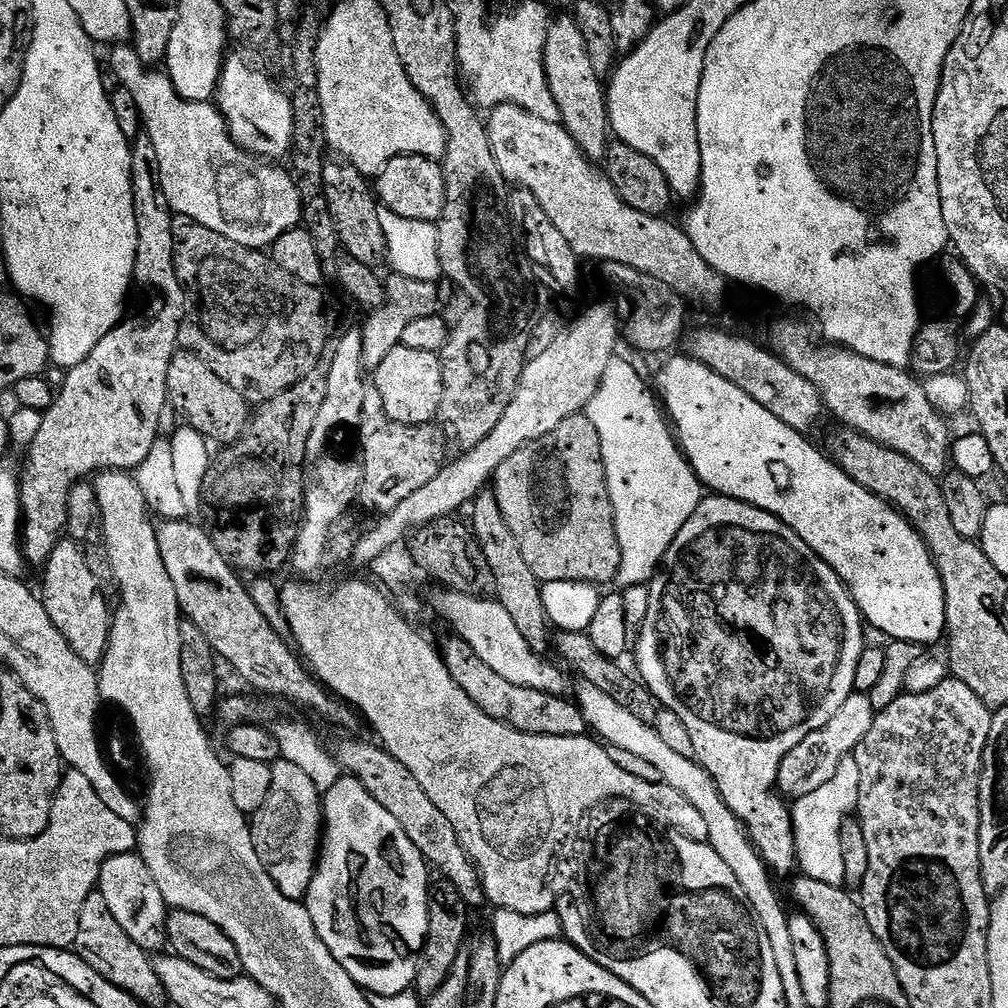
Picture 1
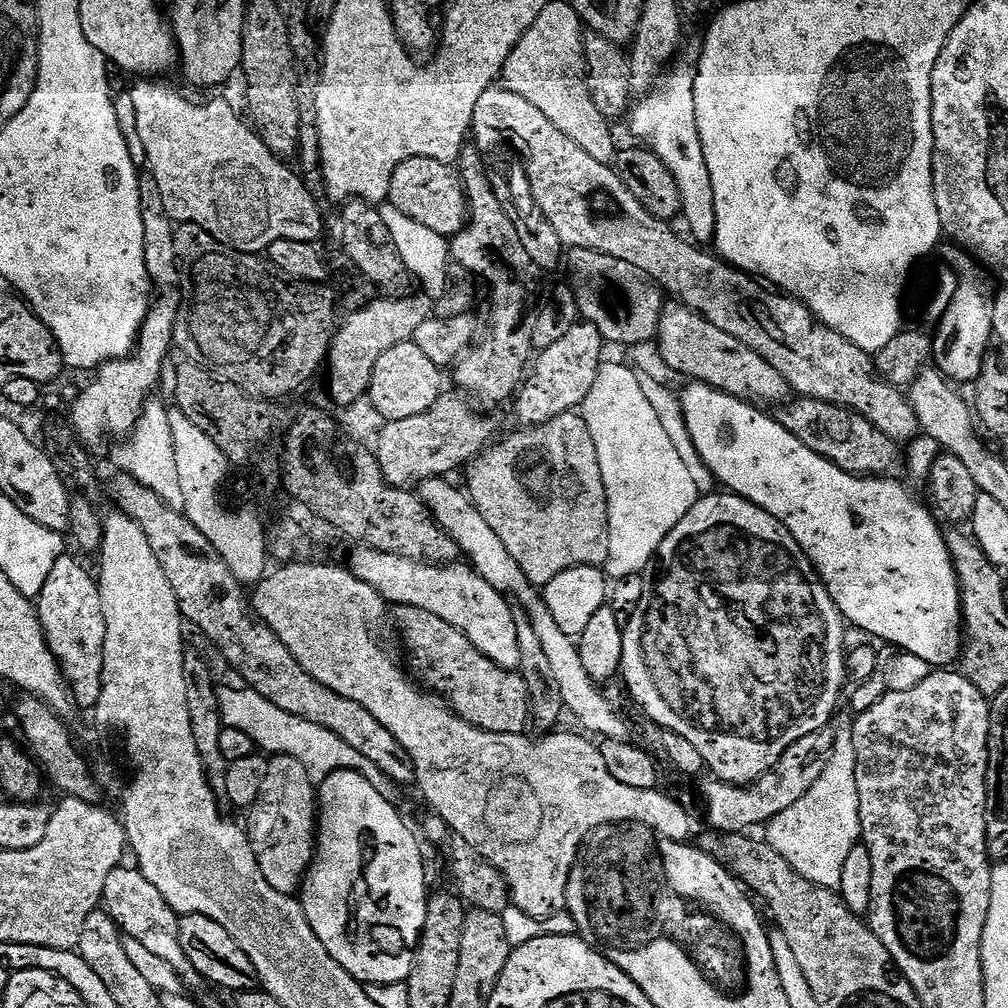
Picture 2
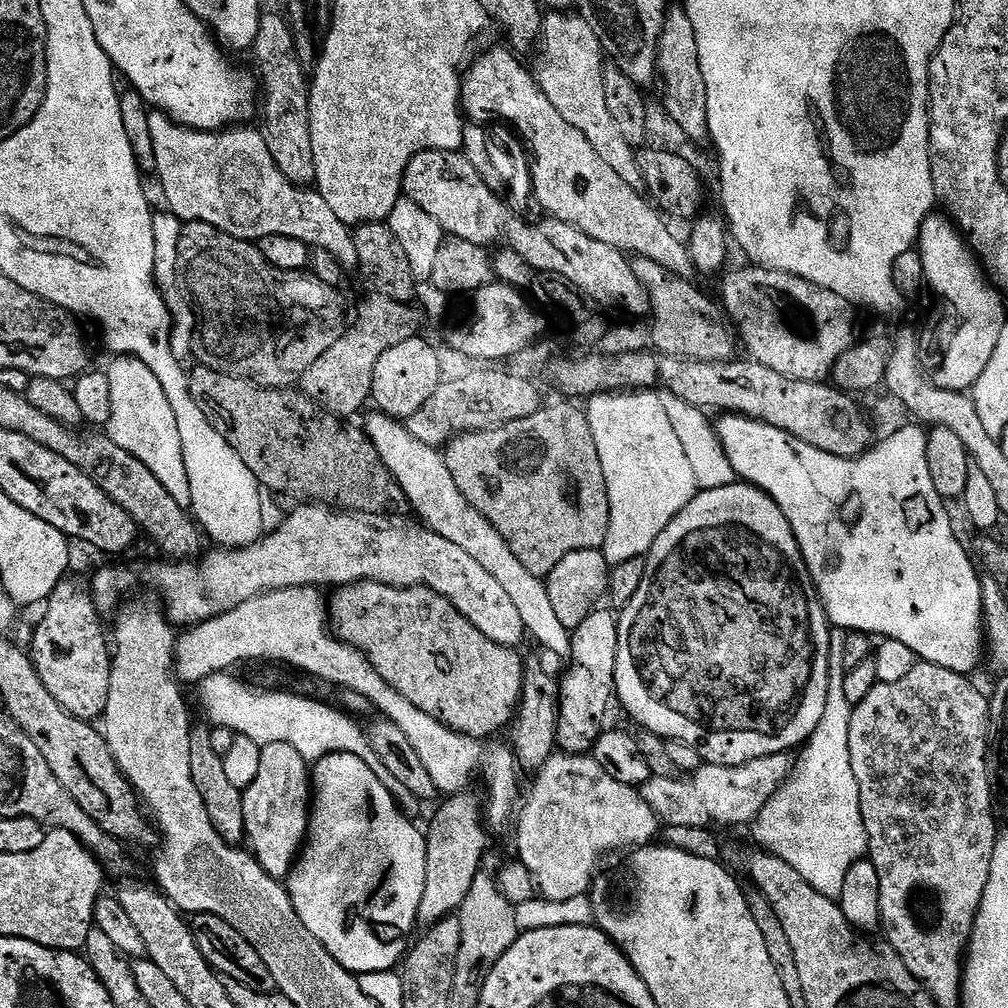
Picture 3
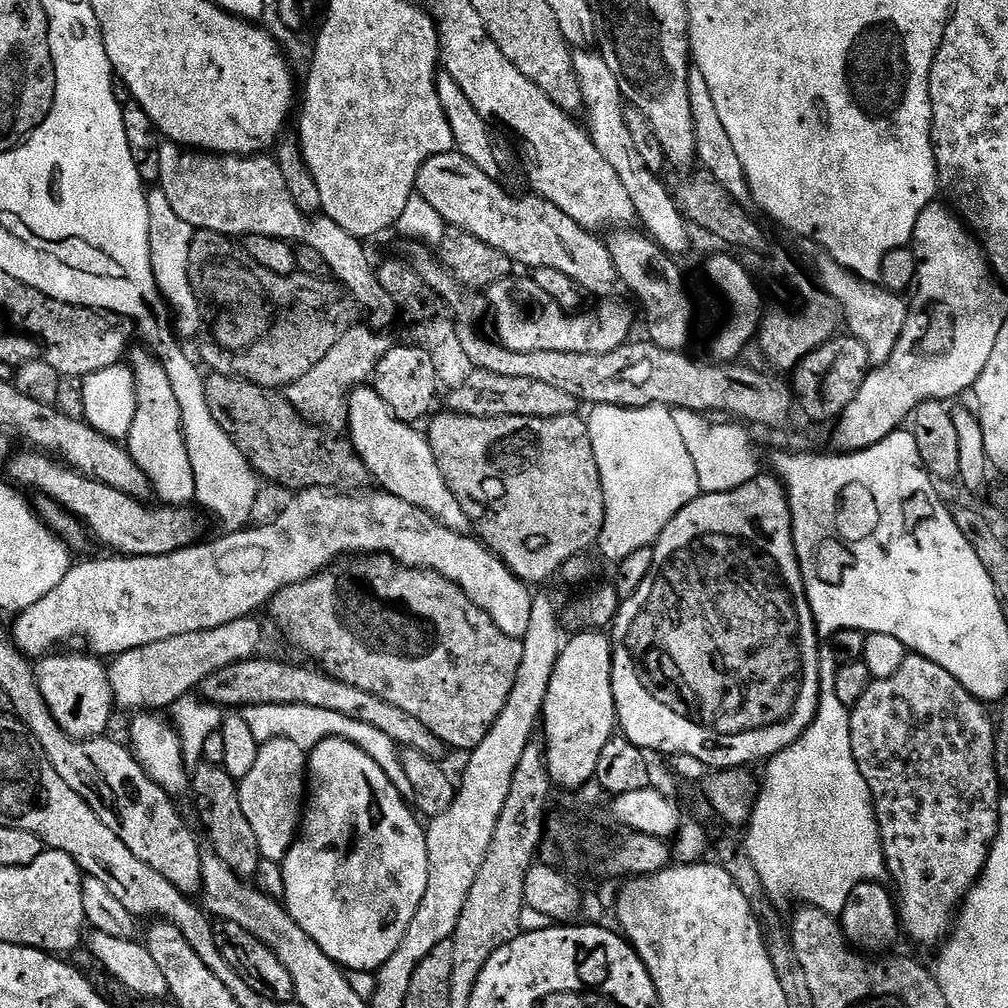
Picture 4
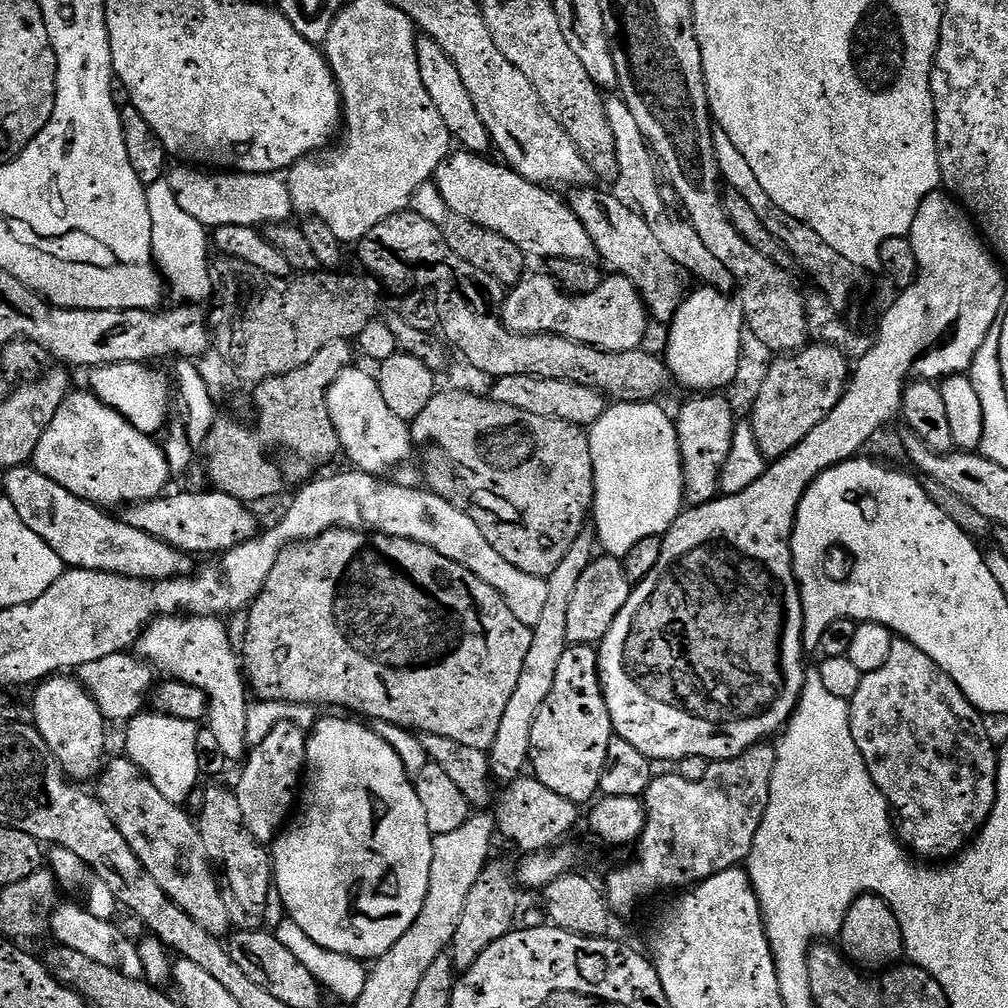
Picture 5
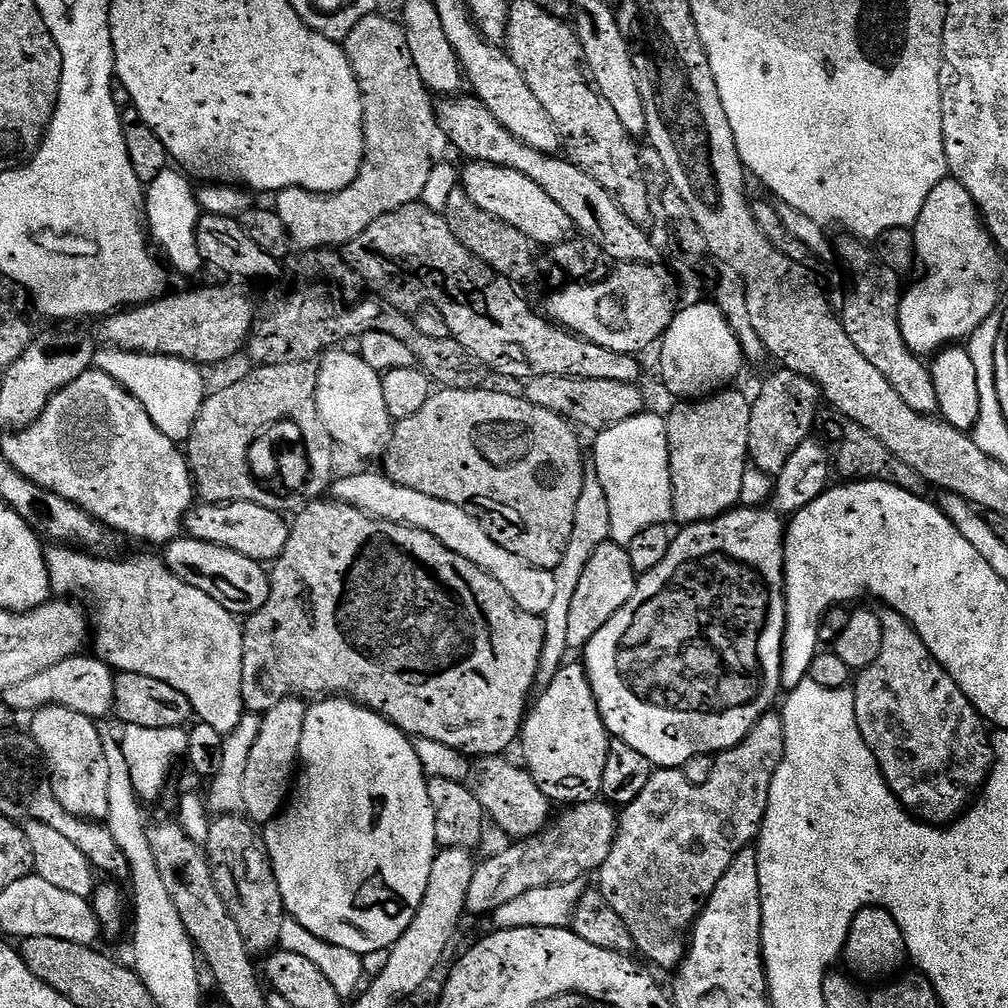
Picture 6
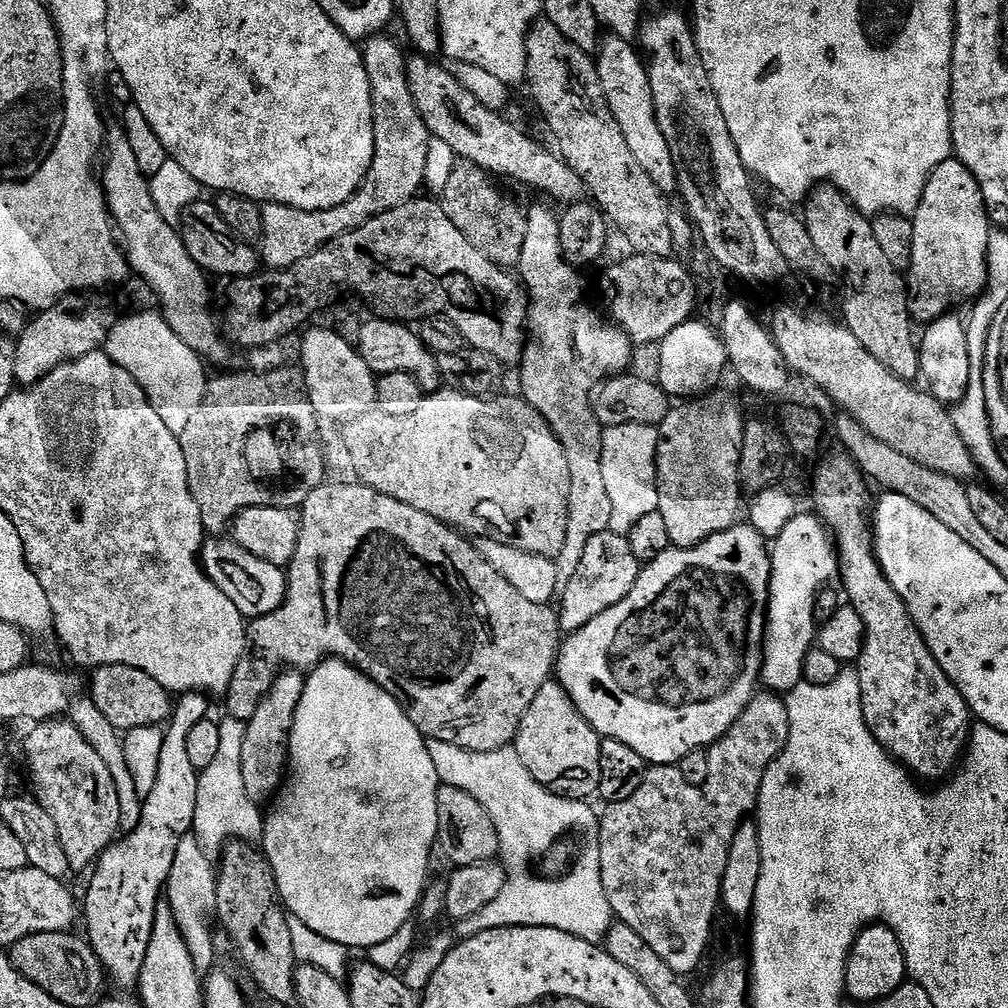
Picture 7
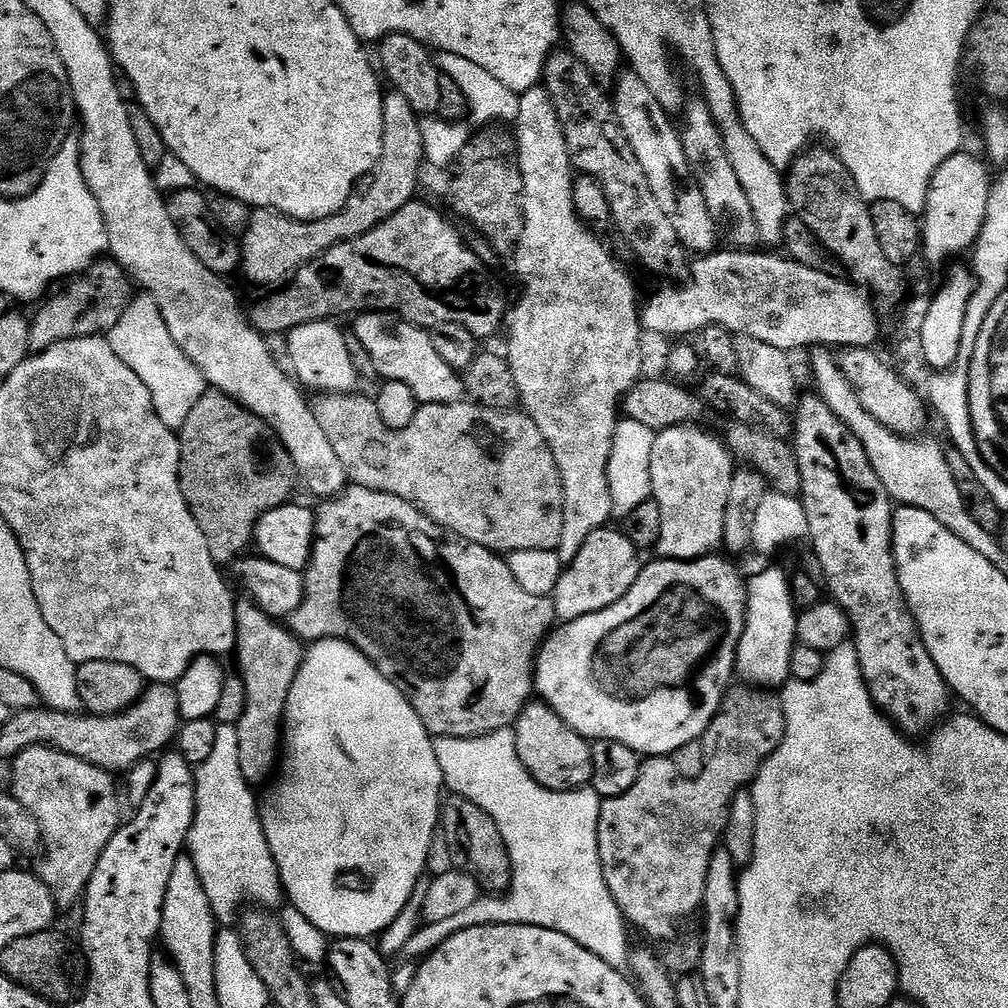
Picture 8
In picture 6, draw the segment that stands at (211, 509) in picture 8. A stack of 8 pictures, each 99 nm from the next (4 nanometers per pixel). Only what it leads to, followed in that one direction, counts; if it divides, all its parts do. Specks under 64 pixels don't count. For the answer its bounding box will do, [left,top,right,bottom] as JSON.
[186,360,324,514]

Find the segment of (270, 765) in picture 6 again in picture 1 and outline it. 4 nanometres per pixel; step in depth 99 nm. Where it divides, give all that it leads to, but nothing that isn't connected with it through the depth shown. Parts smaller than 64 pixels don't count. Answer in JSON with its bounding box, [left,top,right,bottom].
[251,758,322,901]

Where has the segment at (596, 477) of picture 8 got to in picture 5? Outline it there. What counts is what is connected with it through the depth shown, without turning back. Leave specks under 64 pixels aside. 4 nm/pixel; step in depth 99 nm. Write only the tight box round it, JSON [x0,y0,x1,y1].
[490,530,598,782]

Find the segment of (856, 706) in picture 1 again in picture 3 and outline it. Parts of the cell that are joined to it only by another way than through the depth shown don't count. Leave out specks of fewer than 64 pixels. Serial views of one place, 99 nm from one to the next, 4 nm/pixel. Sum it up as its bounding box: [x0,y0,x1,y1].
[642,752,793,828]

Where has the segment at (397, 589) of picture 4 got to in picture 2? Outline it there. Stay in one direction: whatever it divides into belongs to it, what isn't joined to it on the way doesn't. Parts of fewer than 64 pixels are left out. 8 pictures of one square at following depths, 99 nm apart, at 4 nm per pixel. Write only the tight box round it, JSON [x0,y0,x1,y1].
[394,605,532,734]

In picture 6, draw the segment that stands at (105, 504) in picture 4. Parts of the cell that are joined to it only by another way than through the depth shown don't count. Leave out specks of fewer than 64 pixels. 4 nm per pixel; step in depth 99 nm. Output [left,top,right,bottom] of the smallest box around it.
[184,502,289,562]

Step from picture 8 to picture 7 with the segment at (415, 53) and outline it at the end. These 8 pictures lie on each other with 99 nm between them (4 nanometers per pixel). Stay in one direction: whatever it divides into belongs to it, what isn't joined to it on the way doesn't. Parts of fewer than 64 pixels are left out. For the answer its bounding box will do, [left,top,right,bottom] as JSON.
[406,54,586,202]

